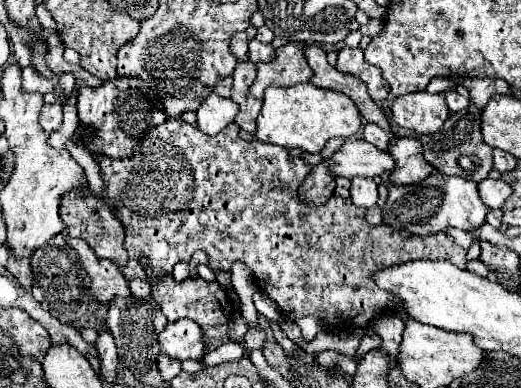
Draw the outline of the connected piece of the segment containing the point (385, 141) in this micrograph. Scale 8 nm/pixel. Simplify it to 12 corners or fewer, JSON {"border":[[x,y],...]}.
{"border":[[375,124],[363,126],[363,138],[387,150],[393,132],[387,132]]}

